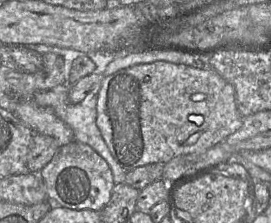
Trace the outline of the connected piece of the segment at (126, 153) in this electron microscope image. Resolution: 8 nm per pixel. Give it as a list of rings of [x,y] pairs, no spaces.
[[[165,61],[137,64],[104,77],[97,94],[96,124],[111,154],[125,171],[203,152],[238,130],[243,119],[236,105],[233,85],[212,68],[202,70]]]

